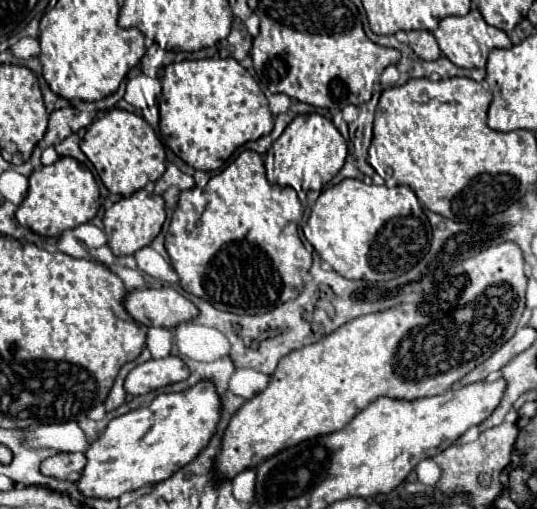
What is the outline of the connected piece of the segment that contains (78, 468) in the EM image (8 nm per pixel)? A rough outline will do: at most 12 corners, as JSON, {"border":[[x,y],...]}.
{"border":[[58,453],[40,465],[44,475],[72,479],[86,465],[84,453]]}

